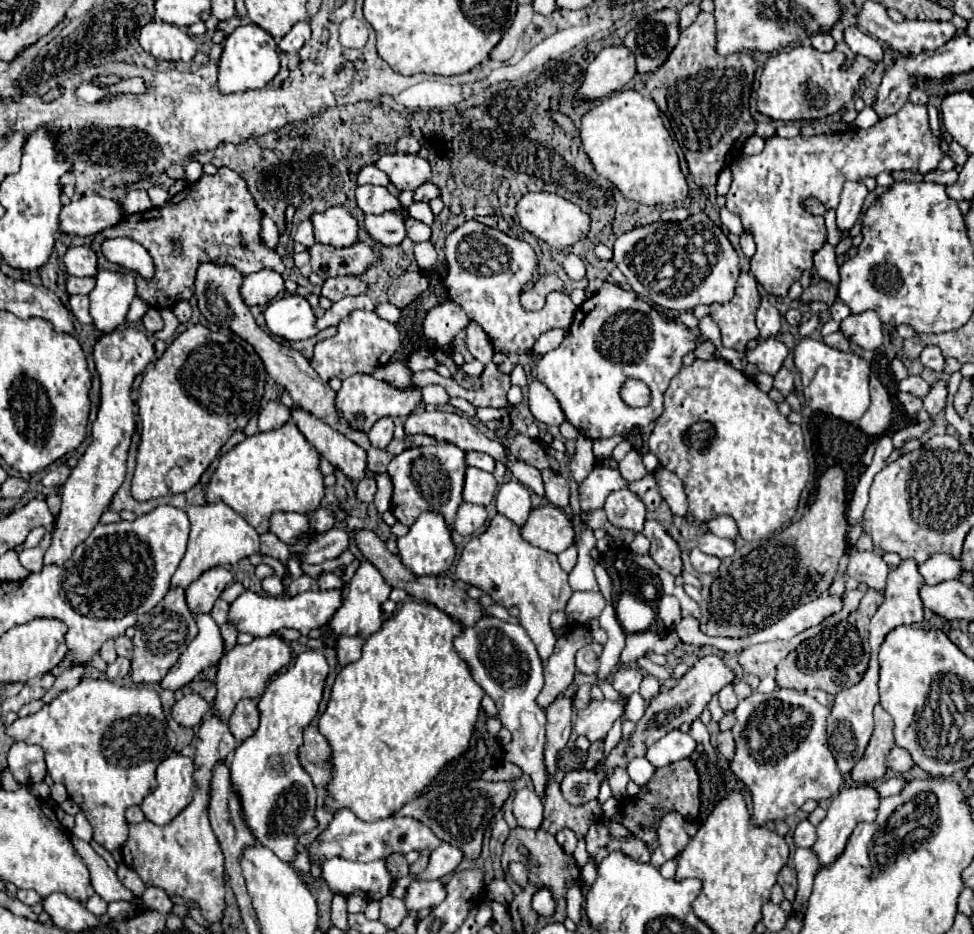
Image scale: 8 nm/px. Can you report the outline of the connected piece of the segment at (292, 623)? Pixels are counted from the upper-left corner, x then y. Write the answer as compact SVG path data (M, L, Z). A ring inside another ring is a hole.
M308 590L302 592L298 596L260 596L254 592L244 592L242 596L238 596L232 604L230 604L230 620L236 624L236 628L240 632L248 632L252 636L270 636L280 628L294 628L300 634L308 634L312 628L322 628L332 616L334 612L342 606L344 602L344 594L342 590Z

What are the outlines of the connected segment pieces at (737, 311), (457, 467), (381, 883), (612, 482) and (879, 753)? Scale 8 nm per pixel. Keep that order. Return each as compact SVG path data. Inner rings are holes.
M740 274L736 294L726 304L712 304L710 318L720 326L724 346L746 346L748 340L758 338L754 314L760 306L758 282L752 274Z
M438 444L438 446L420 446L420 448L410 448L404 450L402 454L398 454L390 464L388 464L388 474L392 478L394 484L394 494L392 494L392 514L396 516L398 522L402 522L404 526L412 526L416 516L424 510L432 510L444 514L446 524L452 526L454 524L454 514L462 502L462 484L464 484L464 470L466 470L466 462L464 462L464 452L450 444ZM422 466L424 474L414 478L414 468Z
M344 858L324 860L322 878L328 882L332 892L342 896L358 894L364 900L380 900L392 886L392 876L384 858L368 864L350 862Z
M594 464L592 472L578 484L580 494L580 508L582 510L596 510L604 506L606 496L612 490L618 490L626 484L618 470L606 464Z
M878 704L874 708L874 734L870 738L870 744L864 752L864 756L860 758L860 762L856 762L856 766L850 772L850 778L854 784L872 784L876 780L880 780L886 774L886 756L890 754L890 750L894 748L894 736L892 736L892 716Z

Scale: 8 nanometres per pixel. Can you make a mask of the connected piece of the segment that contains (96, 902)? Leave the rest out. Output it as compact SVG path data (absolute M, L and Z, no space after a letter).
M94 894L88 902L86 902L86 908L94 914L94 916L102 916L102 914L106 914L106 902L98 896L98 894Z

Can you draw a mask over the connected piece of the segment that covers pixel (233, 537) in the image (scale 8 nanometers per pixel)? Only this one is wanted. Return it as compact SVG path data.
M206 502L202 506L188 506L186 514L190 518L192 530L190 530L188 550L186 550L184 558L180 560L176 574L172 576L172 588L176 588L176 586L186 588L192 580L196 580L208 568L214 568L220 564L236 564L240 560L246 560L252 554L260 552L258 532L240 514L236 514L228 504Z

